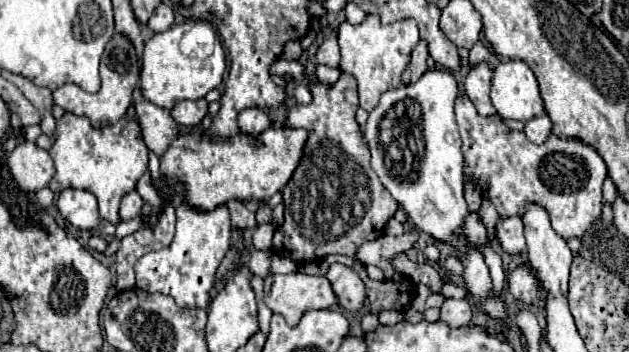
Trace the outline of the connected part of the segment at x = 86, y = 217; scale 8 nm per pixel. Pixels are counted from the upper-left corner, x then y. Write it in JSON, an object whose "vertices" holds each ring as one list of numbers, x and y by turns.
{"vertices":[[68,188,60,192,56,200,56,208,64,220,68,220,72,226,80,230,92,230,98,228,100,224,96,196,92,196,90,192]]}

